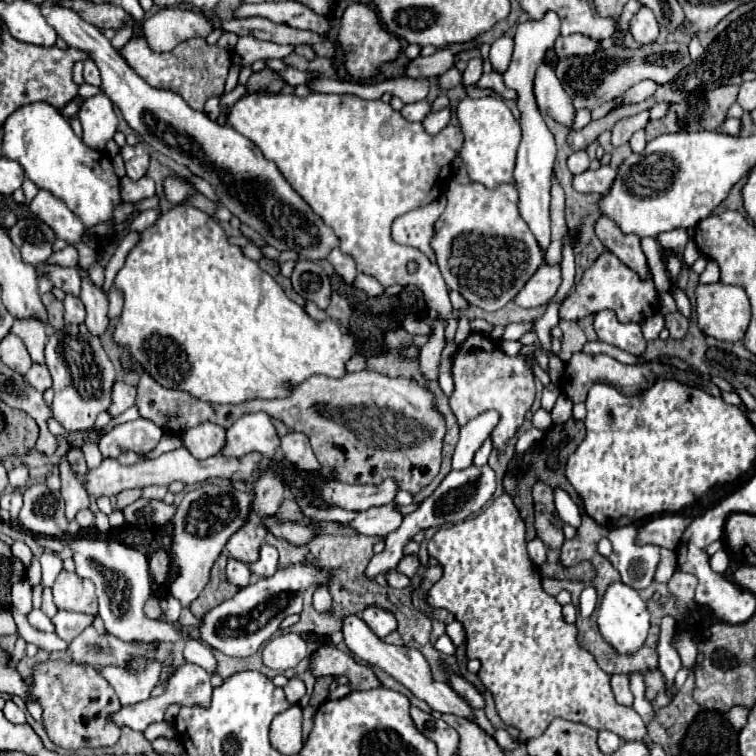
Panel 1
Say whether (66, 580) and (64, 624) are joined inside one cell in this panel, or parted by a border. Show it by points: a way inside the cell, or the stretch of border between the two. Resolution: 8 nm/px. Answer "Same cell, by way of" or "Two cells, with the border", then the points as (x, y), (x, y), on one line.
Two cells, with the border (58, 610), (81, 612), (84, 614), (93, 614), (94, 616), (97, 616)

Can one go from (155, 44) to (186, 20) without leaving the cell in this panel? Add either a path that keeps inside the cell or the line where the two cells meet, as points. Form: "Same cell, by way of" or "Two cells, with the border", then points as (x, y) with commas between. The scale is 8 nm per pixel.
Same cell, by way of (170, 25)

